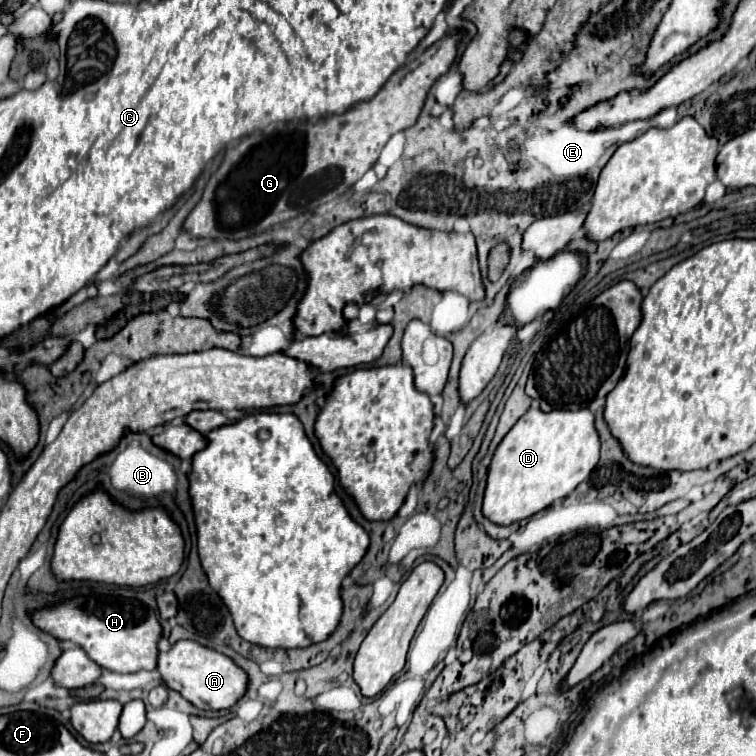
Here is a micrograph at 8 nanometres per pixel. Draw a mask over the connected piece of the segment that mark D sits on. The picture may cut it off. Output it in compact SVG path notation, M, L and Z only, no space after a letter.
M528 409L496 447L496 453L488 467L482 515L486 515L496 525L510 525L514 521L528 519L534 513L552 505L554 501L568 497L570 491L574 491L592 473L592 469L598 463L598 457L600 441L594 429L594 415L588 409L580 411L558 409L550 413L544 413L540 409Z

